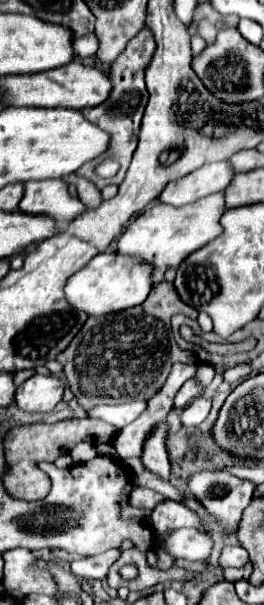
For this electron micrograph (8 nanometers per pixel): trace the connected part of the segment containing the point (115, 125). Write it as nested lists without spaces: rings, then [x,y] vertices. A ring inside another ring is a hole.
[[[143,28],[133,40],[129,40],[127,48],[115,58],[115,62],[111,64],[111,80],[113,80],[113,90],[107,102],[103,102],[103,106],[91,108],[91,110],[83,110],[83,116],[89,122],[95,122],[99,128],[109,130],[111,134],[111,150],[107,150],[107,154],[101,154],[97,160],[117,160],[119,162],[119,172],[113,178],[99,178],[95,174],[97,164],[101,162],[89,162],[87,166],[83,166],[81,170],[77,170],[77,174],[89,178],[97,188],[105,188],[109,184],[121,184],[125,178],[125,172],[129,168],[131,156],[137,148],[137,140],[139,140],[139,126],[141,126],[141,118],[143,118],[143,110],[147,106],[149,94],[145,88],[145,66],[147,60],[151,60],[151,54],[155,52],[155,40],[151,38],[151,32],[147,28]]]

